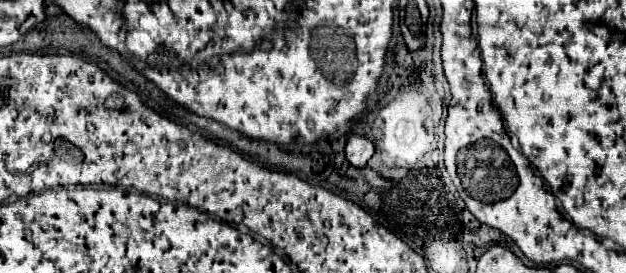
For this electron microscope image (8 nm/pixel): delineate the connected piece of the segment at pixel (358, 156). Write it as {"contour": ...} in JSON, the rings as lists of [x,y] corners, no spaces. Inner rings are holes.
{"contour":[[[349,135],[347,145],[345,145],[345,157],[353,167],[365,167],[367,161],[373,157],[375,147],[369,139],[359,137],[359,135]]]}

